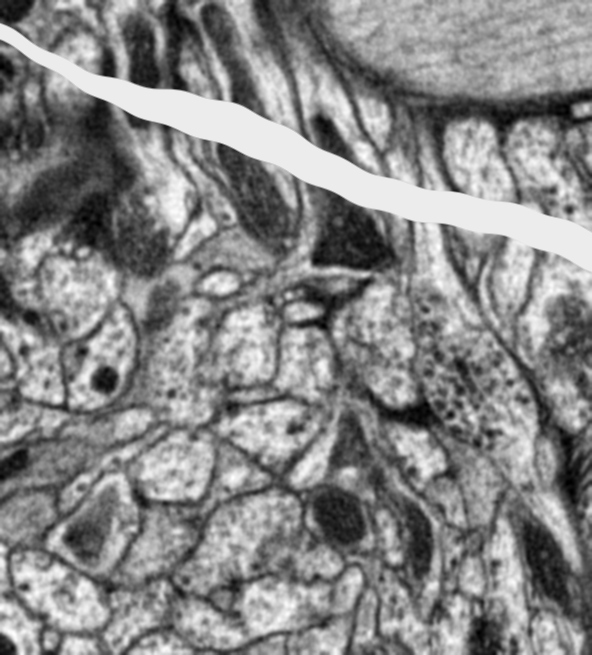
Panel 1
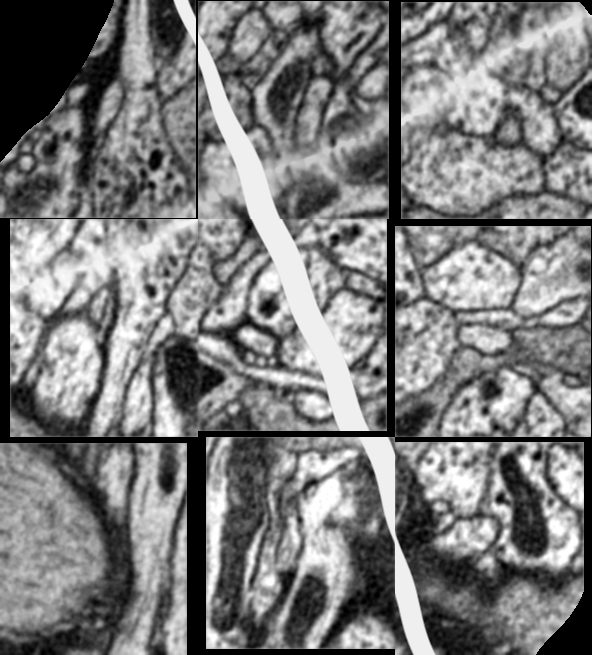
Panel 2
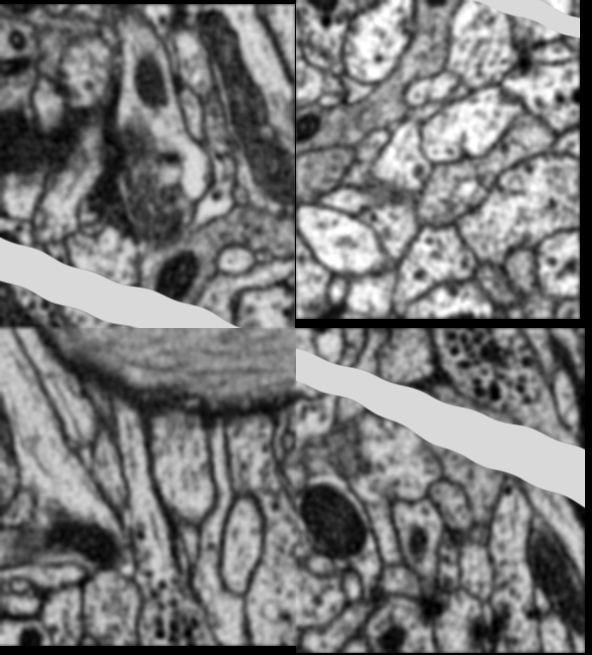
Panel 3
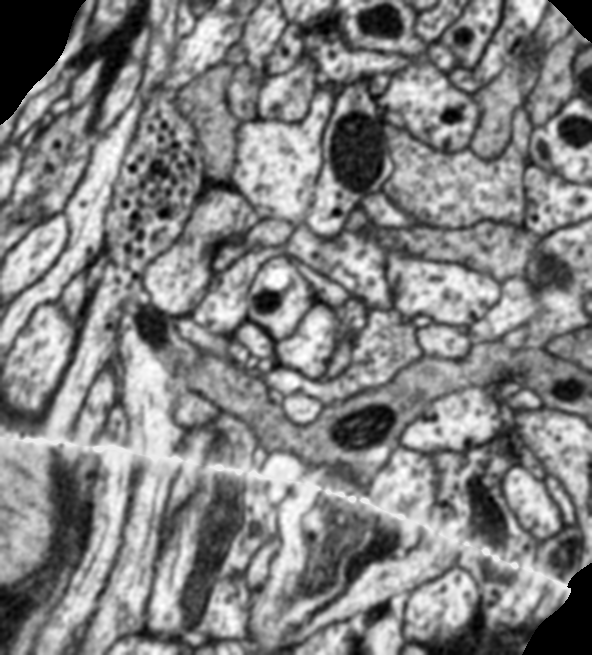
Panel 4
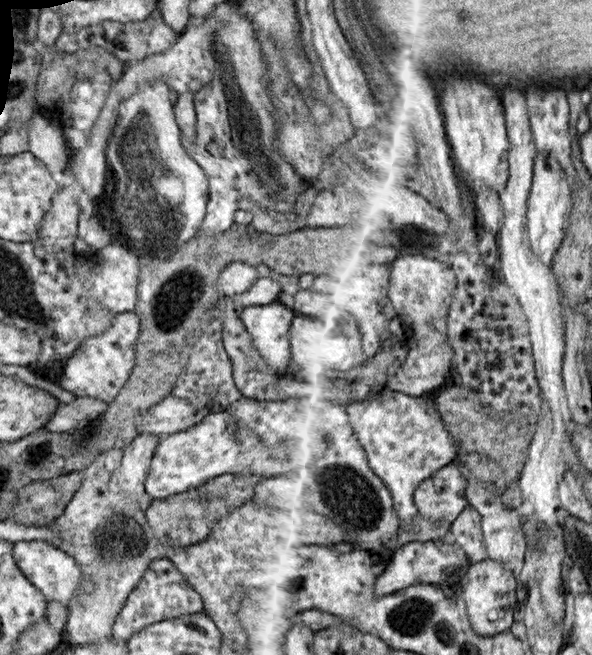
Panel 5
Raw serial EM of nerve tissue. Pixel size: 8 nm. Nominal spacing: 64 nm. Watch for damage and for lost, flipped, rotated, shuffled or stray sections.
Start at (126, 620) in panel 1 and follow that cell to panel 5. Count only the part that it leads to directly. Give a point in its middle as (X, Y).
(163, 594)

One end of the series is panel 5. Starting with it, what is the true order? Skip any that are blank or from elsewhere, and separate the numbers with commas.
5, 4, 3, 2, 1

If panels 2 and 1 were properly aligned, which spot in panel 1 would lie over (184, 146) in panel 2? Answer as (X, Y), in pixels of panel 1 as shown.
(468, 452)

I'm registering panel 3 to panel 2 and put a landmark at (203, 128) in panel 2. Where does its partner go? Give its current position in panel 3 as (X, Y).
(449, 486)

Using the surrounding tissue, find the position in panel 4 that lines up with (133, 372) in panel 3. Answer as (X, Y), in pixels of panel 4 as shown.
(48, 452)

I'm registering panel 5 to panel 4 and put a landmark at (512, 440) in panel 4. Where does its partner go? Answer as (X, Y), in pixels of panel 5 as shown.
(47, 381)

